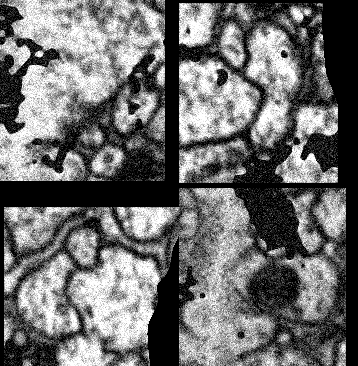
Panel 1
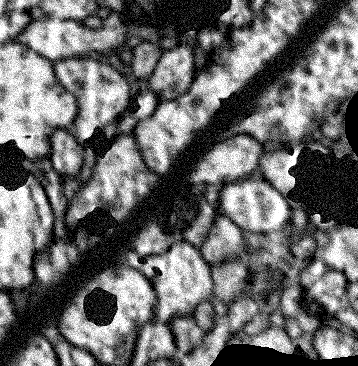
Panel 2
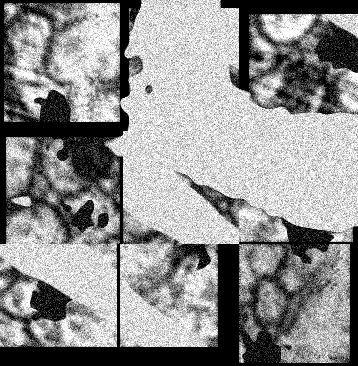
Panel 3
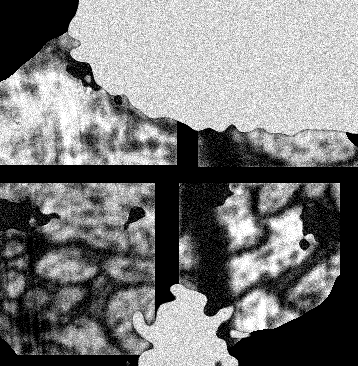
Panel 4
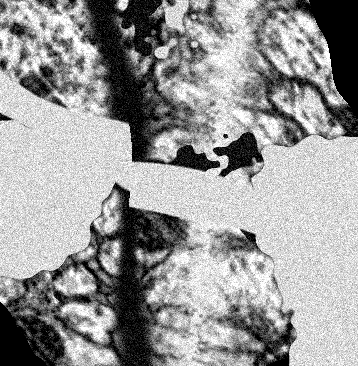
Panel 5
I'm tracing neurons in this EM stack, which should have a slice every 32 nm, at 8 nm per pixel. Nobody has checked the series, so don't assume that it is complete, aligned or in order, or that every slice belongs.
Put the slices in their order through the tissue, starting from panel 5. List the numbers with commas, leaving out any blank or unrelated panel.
5, 4, 3, 2, 1

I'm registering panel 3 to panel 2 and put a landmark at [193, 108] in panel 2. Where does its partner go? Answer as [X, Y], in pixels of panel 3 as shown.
[173, 299]

